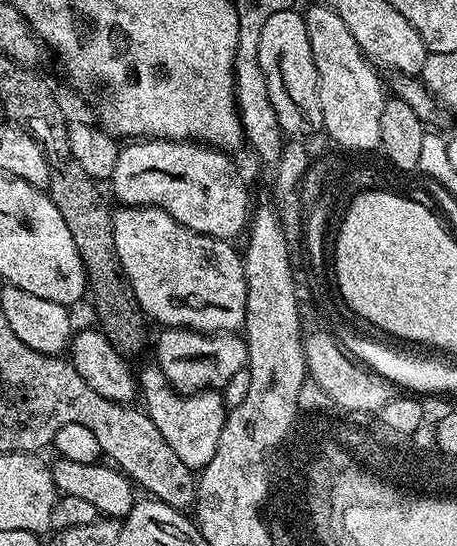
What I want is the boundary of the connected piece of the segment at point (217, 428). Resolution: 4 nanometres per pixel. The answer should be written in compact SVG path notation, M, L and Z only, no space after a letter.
M158 367L150 368L140 368L137 373L137 385L141 390L145 412L149 419L153 419L157 431L161 431L165 443L173 447L177 459L181 459L181 463L193 471L202 471L209 459L213 459L213 451L217 451L217 439L221 439L221 431L227 422L229 410L223 404L222 392L218 388L208 387L193 393L180 393L167 384L165 375Z

